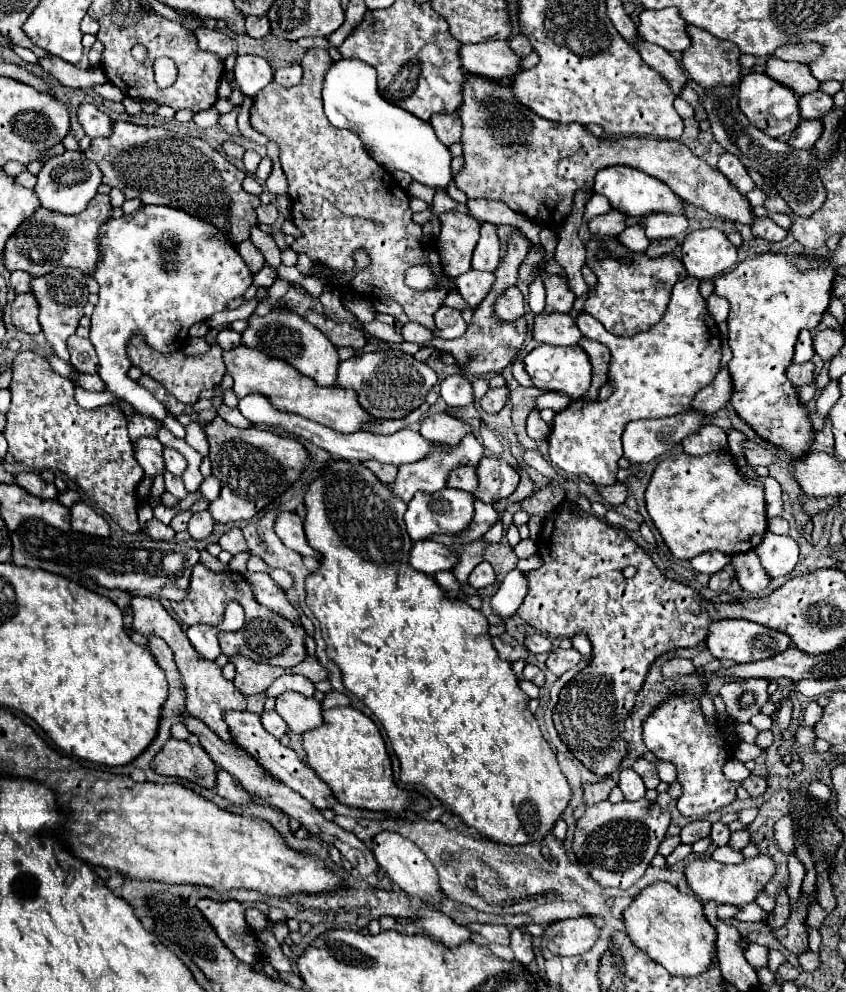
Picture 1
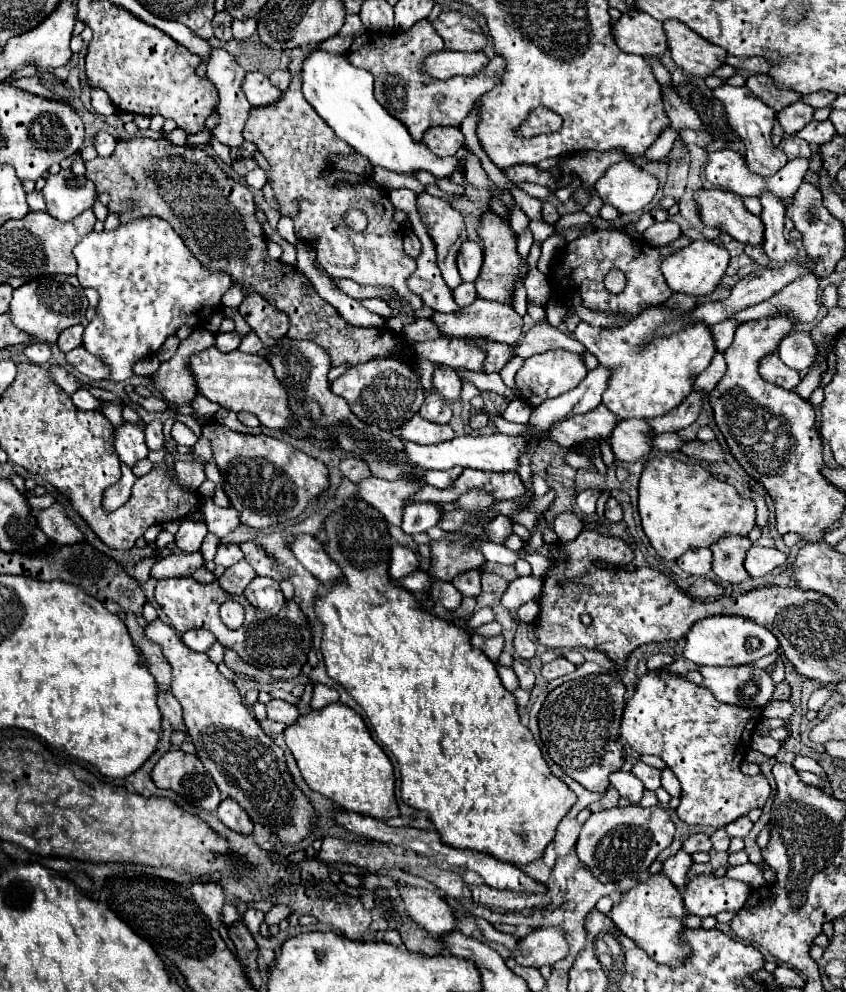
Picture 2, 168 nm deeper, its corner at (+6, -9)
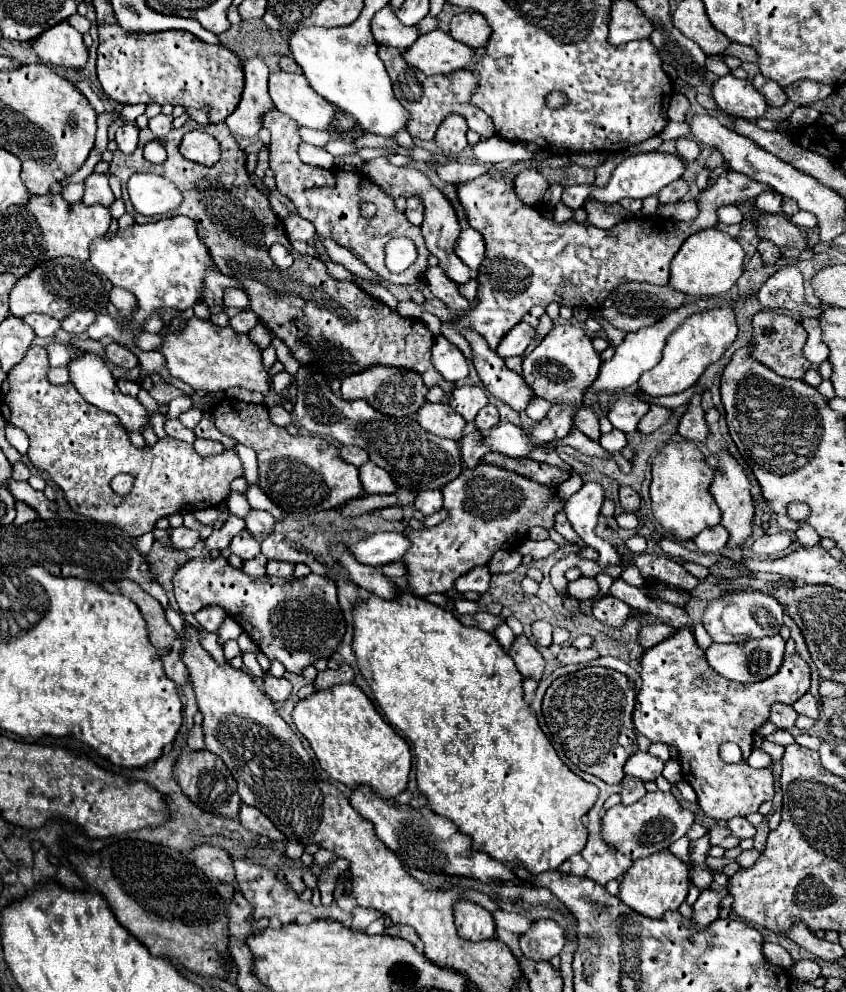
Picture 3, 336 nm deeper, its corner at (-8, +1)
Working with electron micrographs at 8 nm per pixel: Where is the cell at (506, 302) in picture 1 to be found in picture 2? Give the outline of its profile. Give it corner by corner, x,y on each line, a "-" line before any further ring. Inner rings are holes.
480,298
474,300
474,304
460,308
458,312
452,312
452,314
434,312
432,320
434,320
436,328
448,338
480,338
482,336
482,338
494,340
494,342
516,344
522,334
522,318
516,314
516,310
512,306
490,302
490,300
480,300

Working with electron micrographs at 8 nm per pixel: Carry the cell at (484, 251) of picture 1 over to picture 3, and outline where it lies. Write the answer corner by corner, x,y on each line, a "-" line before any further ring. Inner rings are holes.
472,228
462,230
460,240
456,244
456,254
464,264
470,266
472,272
478,272
480,262
486,258
484,250
486,250
486,246
484,246
484,238
480,238
480,232
476,232

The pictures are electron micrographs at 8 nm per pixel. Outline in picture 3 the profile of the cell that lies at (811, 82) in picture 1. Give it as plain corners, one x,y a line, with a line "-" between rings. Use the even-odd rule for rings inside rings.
762,74
754,76
752,84
754,84
756,90
760,90
760,94
764,94
764,98
766,98
766,102
768,102
770,106
782,106
782,104
788,100
784,88
782,88
778,82
772,82
772,80
764,78

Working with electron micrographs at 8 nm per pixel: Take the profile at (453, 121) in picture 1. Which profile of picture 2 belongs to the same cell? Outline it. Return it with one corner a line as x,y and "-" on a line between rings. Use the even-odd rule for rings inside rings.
434,126
430,128
422,142
440,158
444,156
454,156
462,146
464,146
464,136
460,132
460,128
452,128
452,126

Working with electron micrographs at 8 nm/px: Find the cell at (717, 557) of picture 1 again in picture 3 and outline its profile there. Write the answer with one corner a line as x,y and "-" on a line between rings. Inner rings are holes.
718,524
714,528
706,528
702,530
696,538
694,544
702,554
714,554
718,550
724,548
724,544
728,542
728,532

